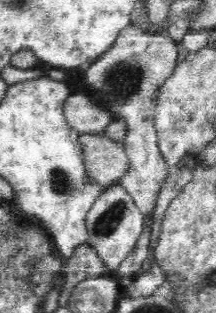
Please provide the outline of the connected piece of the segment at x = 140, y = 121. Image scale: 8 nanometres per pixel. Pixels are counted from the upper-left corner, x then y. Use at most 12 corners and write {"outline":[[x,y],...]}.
{"outline":[[129,26],[86,83],[126,121],[118,183],[145,218],[168,177],[154,109],[169,37]]}

